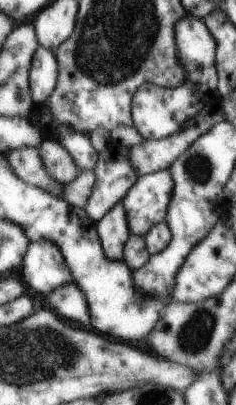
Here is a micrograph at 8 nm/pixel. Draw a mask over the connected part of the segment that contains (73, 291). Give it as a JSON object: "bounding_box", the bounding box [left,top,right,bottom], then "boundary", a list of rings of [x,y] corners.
{"bounding_box":[42,282,91,328],"boundary":[[[69,282],[56,287],[42,295],[44,305],[51,308],[68,323],[79,323],[79,327],[87,328],[91,323],[89,306],[83,290],[75,283]]]}

